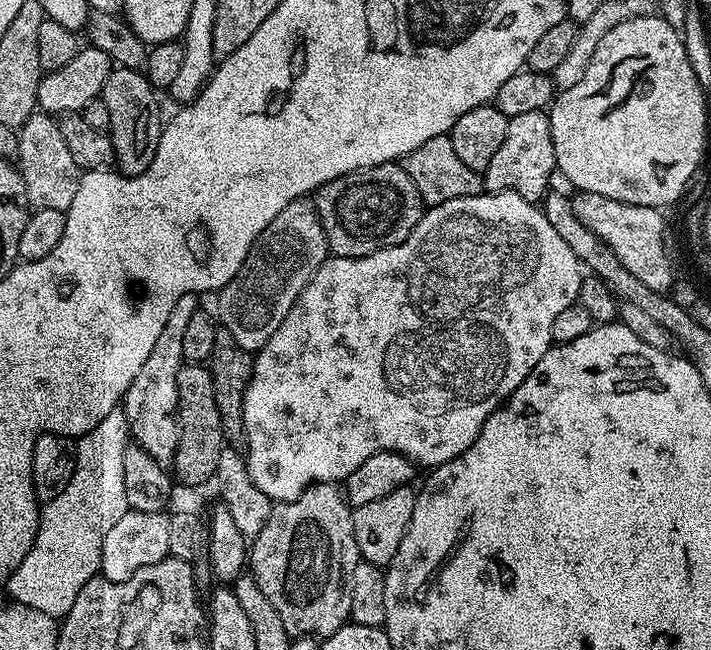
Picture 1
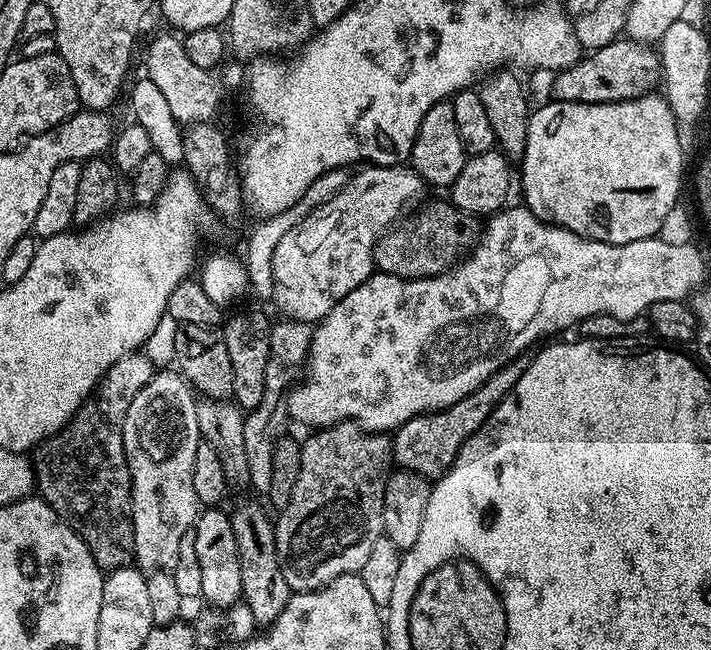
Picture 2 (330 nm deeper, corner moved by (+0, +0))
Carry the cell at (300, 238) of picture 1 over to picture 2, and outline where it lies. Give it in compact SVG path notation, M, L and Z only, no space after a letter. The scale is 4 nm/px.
M364 166L357 176L353 175L343 190L334 194L325 204L313 208L308 215L303 216L295 226L278 242L274 250L274 290L271 303L276 304L281 317L290 320L300 320L303 324L315 325L323 320L330 310L350 290L362 286L374 274L374 246L381 236L389 231L401 219L400 211L404 204L412 199L423 201L426 185L424 179L410 166Z

